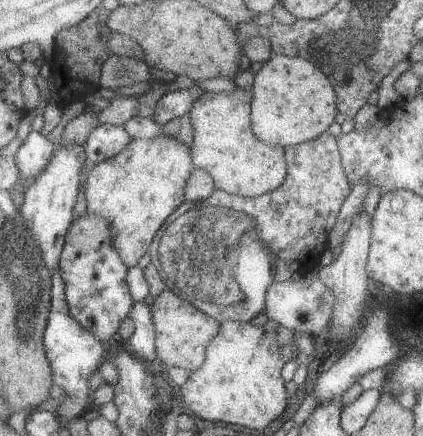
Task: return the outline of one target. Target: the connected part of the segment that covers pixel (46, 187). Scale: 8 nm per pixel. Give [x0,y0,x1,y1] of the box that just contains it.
[20,144,89,275]

